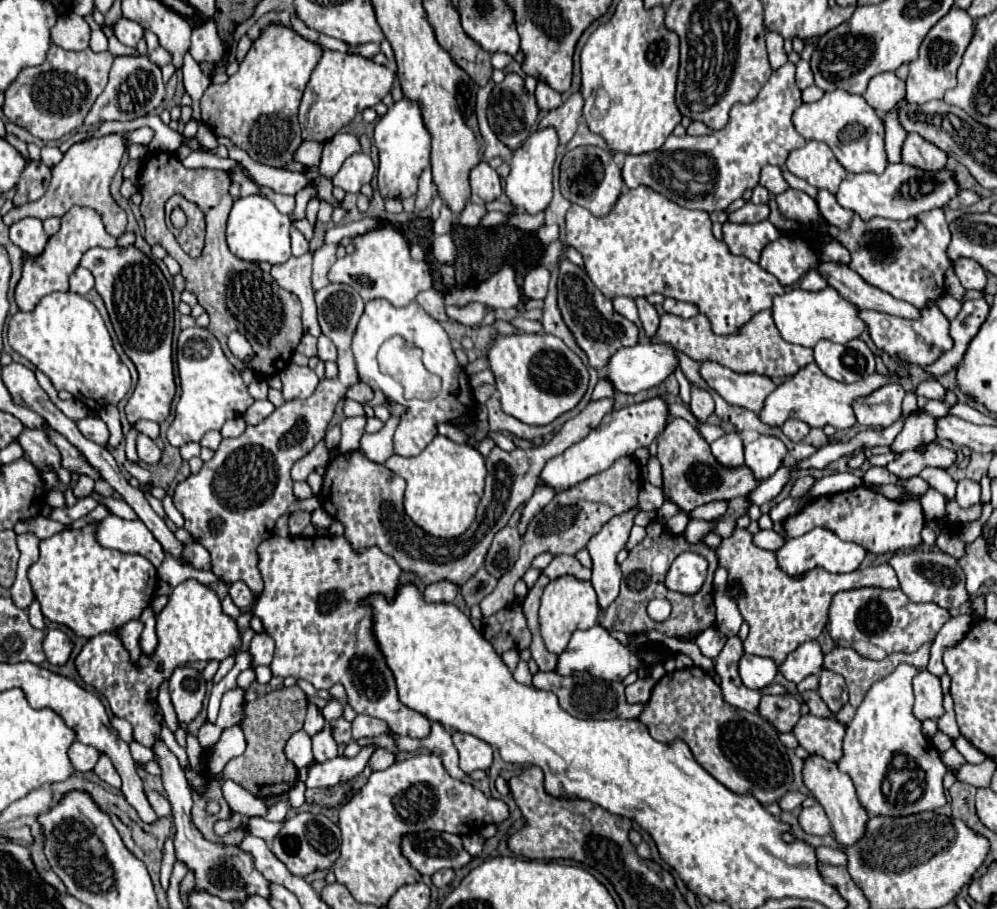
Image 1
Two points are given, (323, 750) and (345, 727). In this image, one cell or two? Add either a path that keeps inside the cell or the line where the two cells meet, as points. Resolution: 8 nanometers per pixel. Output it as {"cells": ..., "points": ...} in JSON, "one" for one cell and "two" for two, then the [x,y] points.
{"cells":"two","points":[[329,722],[333,729],[334,739],[336,740],[336,743],[339,746]]}

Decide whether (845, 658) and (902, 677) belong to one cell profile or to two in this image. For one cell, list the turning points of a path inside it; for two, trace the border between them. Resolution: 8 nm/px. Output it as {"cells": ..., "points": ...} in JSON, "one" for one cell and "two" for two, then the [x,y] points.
{"cells":"two","points":[[856,708],[860,706],[866,693],[868,693],[870,687],[876,681],[881,681],[883,678],[888,677],[902,663],[914,666],[917,672]]}

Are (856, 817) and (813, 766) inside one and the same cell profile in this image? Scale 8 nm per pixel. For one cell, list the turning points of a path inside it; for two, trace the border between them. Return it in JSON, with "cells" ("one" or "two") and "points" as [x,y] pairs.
{"cells":"one","points":[[837,800]]}

